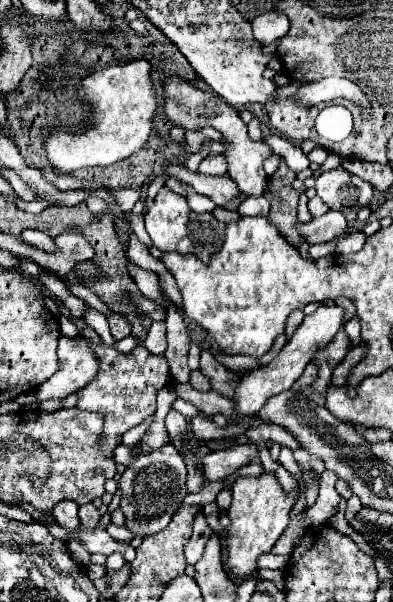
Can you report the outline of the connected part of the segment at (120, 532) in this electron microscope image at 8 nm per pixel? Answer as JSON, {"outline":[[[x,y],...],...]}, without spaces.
{"outline":[[[113,522],[107,524],[107,532],[111,532],[111,536],[115,536],[117,540],[127,540],[127,542],[133,540],[133,532],[131,530],[127,530],[125,526],[115,526]]]}

